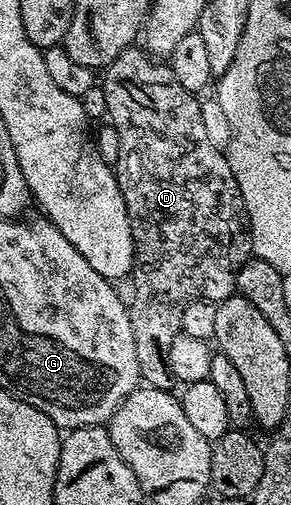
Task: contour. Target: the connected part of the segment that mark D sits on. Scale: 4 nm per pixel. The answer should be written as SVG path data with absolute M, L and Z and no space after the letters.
M131 46L123 50L106 69L100 80L100 92L102 88L102 100L106 103L106 112L110 115L109 123L120 134L123 145L130 144L134 153L130 156L130 172L134 180L125 181L122 184L122 197L126 203L126 213L130 223L130 233L134 243L134 266L132 269L132 281L134 280L134 297L129 297L128 307L130 309L130 321L132 322L132 338L136 342L136 362L138 363L139 377L149 387L169 389L175 383L175 378L170 373L168 366L168 350L172 350L172 342L182 330L182 319L184 318L184 306L193 300L213 300L221 302L235 291L238 283L238 272L242 265L252 256L252 237L250 234L250 215L246 212L246 203L242 197L240 186L232 174L227 153L217 149L207 137L204 123L201 117L201 103L199 97L193 92L184 90L180 82L176 82L176 74L172 74L169 63L155 58L149 52L138 46Z

